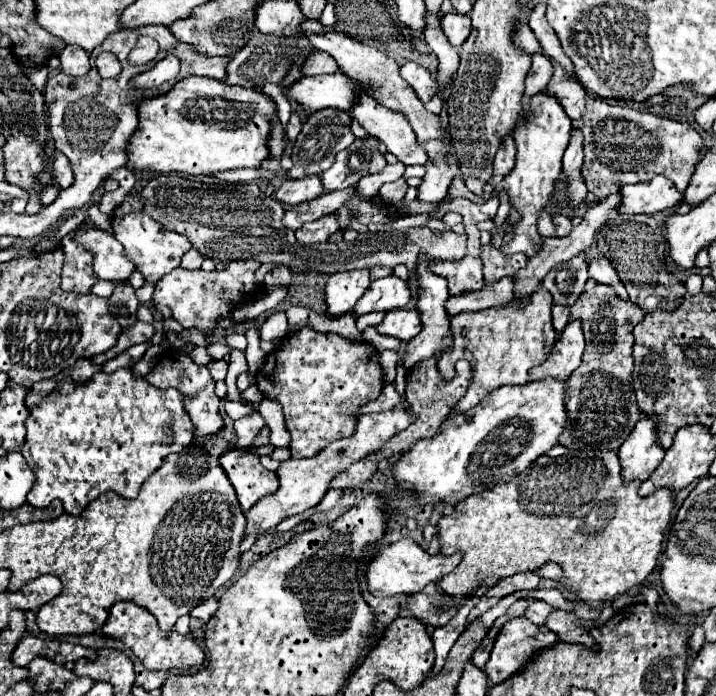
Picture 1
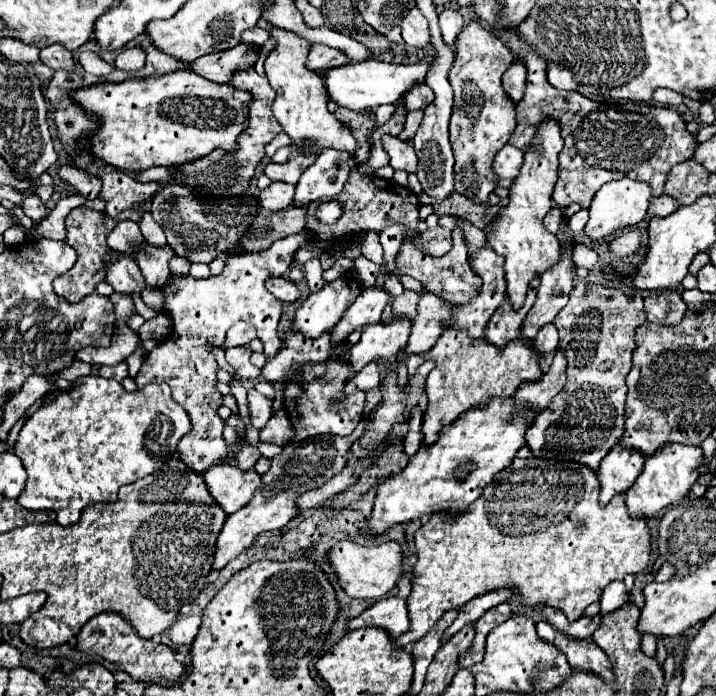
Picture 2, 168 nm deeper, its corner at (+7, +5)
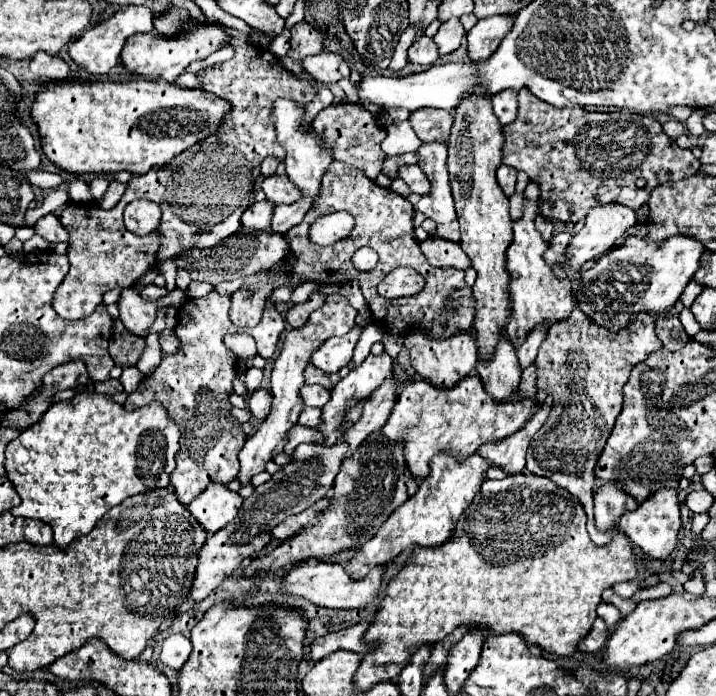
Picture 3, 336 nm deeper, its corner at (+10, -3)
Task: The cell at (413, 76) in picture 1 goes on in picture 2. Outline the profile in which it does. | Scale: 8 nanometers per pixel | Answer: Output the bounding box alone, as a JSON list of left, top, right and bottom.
[405,82,433,110]

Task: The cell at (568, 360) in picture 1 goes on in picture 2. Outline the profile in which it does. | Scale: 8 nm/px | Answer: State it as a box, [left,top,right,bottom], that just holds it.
[515,350,565,414]

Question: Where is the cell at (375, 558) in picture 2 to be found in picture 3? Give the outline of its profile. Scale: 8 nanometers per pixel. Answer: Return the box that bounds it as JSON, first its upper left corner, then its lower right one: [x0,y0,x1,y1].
[280,562,384,610]

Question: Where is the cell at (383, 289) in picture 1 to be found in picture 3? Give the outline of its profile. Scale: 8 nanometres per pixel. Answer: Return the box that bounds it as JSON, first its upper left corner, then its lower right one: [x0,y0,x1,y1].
[310,326,362,374]

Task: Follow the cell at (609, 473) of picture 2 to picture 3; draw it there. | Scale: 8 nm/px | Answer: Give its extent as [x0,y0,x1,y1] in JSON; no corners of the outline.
[594,486,638,532]

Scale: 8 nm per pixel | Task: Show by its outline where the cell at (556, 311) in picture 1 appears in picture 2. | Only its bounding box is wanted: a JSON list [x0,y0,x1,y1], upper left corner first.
[533,322,559,354]

